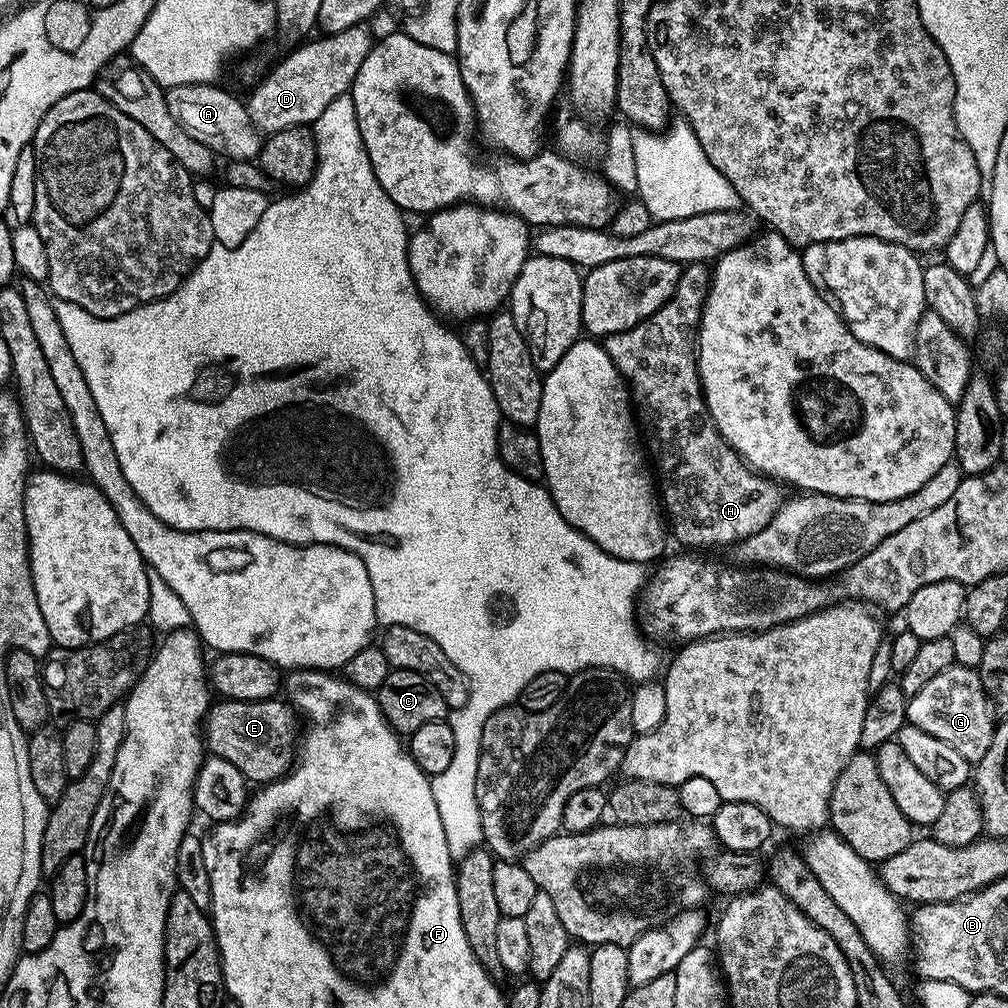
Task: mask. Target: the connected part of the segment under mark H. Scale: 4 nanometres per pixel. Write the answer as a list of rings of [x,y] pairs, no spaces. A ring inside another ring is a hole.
[[[707,263],[683,265],[674,294],[650,319],[625,332],[603,337],[602,340],[606,354],[610,354],[614,366],[630,389],[634,412],[638,417],[647,451],[656,455],[654,468],[658,473],[662,508],[666,513],[671,535],[673,532],[682,543],[689,544],[692,547],[689,549],[692,550],[712,548],[715,544],[735,546],[741,540],[758,534],[758,530],[762,530],[774,518],[774,514],[778,514],[780,505],[786,499],[785,489],[777,481],[761,476],[740,459],[740,455],[724,441],[722,434],[714,427],[708,413],[704,391],[700,388],[700,375],[696,369],[694,341],[711,280],[712,273]]]

